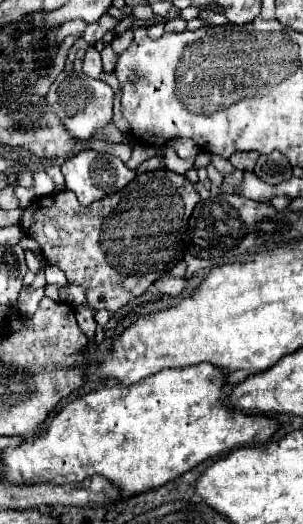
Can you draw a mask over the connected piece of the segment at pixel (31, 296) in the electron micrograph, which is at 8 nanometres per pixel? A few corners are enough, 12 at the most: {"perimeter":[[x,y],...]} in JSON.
{"perimeter":[[21,289],[17,309],[35,313],[43,299],[43,289]]}

